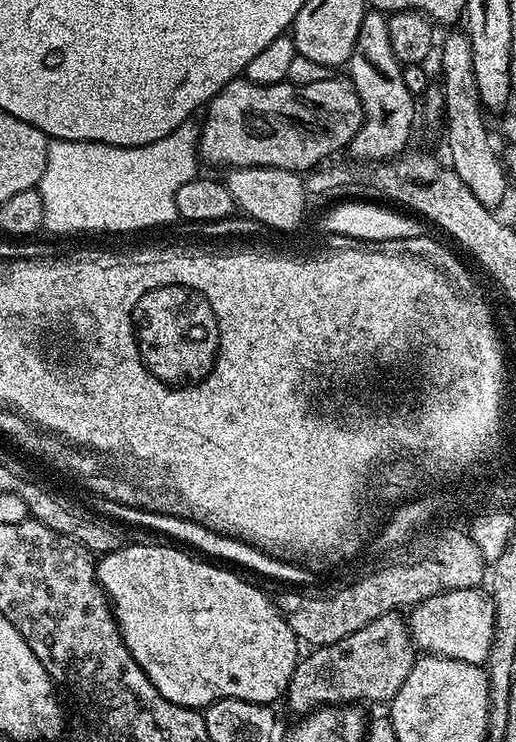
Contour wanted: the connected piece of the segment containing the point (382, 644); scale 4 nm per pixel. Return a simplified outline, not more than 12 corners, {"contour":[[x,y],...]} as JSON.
{"contour":[[399,611],[297,663],[296,714],[391,702],[416,665]]}

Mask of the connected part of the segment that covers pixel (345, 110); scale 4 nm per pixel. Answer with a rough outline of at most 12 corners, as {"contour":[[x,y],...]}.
{"contour":[[232,80],[199,159],[303,173],[364,125],[351,80]]}

